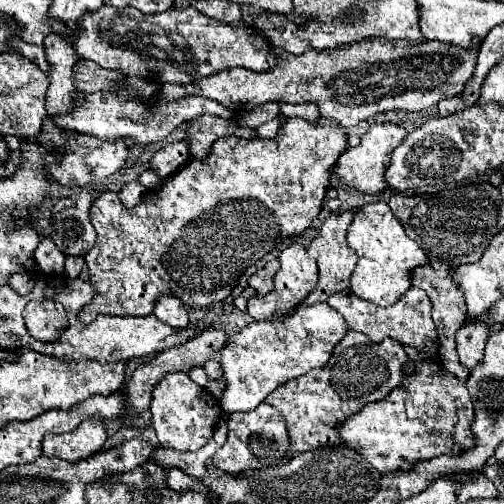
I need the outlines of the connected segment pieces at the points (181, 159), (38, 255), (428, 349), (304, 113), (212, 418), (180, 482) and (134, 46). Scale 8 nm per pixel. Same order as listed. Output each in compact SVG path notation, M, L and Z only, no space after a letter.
M183 139L183 141L171 143L171 145L165 145L163 149L159 149L159 151L151 157L149 167L151 167L161 179L167 179L167 177L173 175L187 159L189 159L189 143Z
M41 239L39 247L33 253L35 261L39 263L39 267L43 269L45 275L61 275L63 273L63 265L65 265L65 253L61 253L53 239Z
M411 287L395 305L389 305L389 307L377 307L375 303L359 299L353 291L345 289L339 293L333 293L327 299L327 305L337 309L345 317L347 329L367 335L373 343L381 343L385 337L391 337L403 345L419 345L417 349L425 349L425 353L431 357L437 355L439 351L437 329L431 319L431 301L423 289Z
M279 103L279 113L285 115L287 119L301 117L309 123L319 121L319 109L315 103Z
M171 373L153 391L151 415L153 429L157 433L161 447L185 453L199 451L211 439L215 423L221 417L221 407L219 401L209 391L199 387L187 373Z
M179 469L167 471L167 481L169 481L169 485L173 485L173 489L193 489L199 483L195 477L191 477Z
M103 5L99 11L83 15L81 27L73 37L73 47L77 55L95 61L103 69L137 75L151 83L187 85L231 67L243 67L255 73L269 69L269 43L259 31L243 23L221 23L193 7L143 15L139 9L113 9L111 5Z

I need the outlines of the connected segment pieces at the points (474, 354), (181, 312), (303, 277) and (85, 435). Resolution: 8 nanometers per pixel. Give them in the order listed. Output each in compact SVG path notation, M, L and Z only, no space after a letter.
M485 319L467 321L459 329L459 333L457 333L457 353L459 353L459 359L465 367L473 369L481 361L483 347L485 347L489 333L491 333L491 327Z
M173 295L161 297L157 301L153 313L155 313L155 317L159 321L165 321L173 329L187 329L187 325L189 325L189 317L187 317L185 305L177 297L173 297Z
M293 243L291 247L287 247L283 253L281 253L281 257L279 257L279 261L281 261L281 269L277 271L277 277L273 279L275 281L275 289L273 289L273 293L267 293L267 295L257 295L257 297L253 297L253 299L249 299L247 301L247 313L251 315L251 319L253 321L269 321L275 313L279 313L279 315L285 315L285 313L289 313L295 305L299 305L313 289L315 289L315 285L317 285L317 273L319 273L319 269L317 269L317 263L307 255L307 251L305 251L305 247L303 245L299 245L299 243Z
M83 421L73 433L65 435L45 435L41 441L43 455L57 457L65 461L81 461L99 453L105 443L105 427L101 421Z

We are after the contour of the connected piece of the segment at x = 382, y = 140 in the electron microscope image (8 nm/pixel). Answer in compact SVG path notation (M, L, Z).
M385 123L385 125L371 125L369 131L361 137L361 143L357 147L349 147L339 161L335 163L335 167L331 171L335 171L337 181L345 183L347 187L359 191L359 193L367 193L367 195L377 195L383 193L385 189L385 171L389 167L391 161L391 153L393 149L403 141L403 137L407 135L407 131L401 125L393 125L393 123Z

